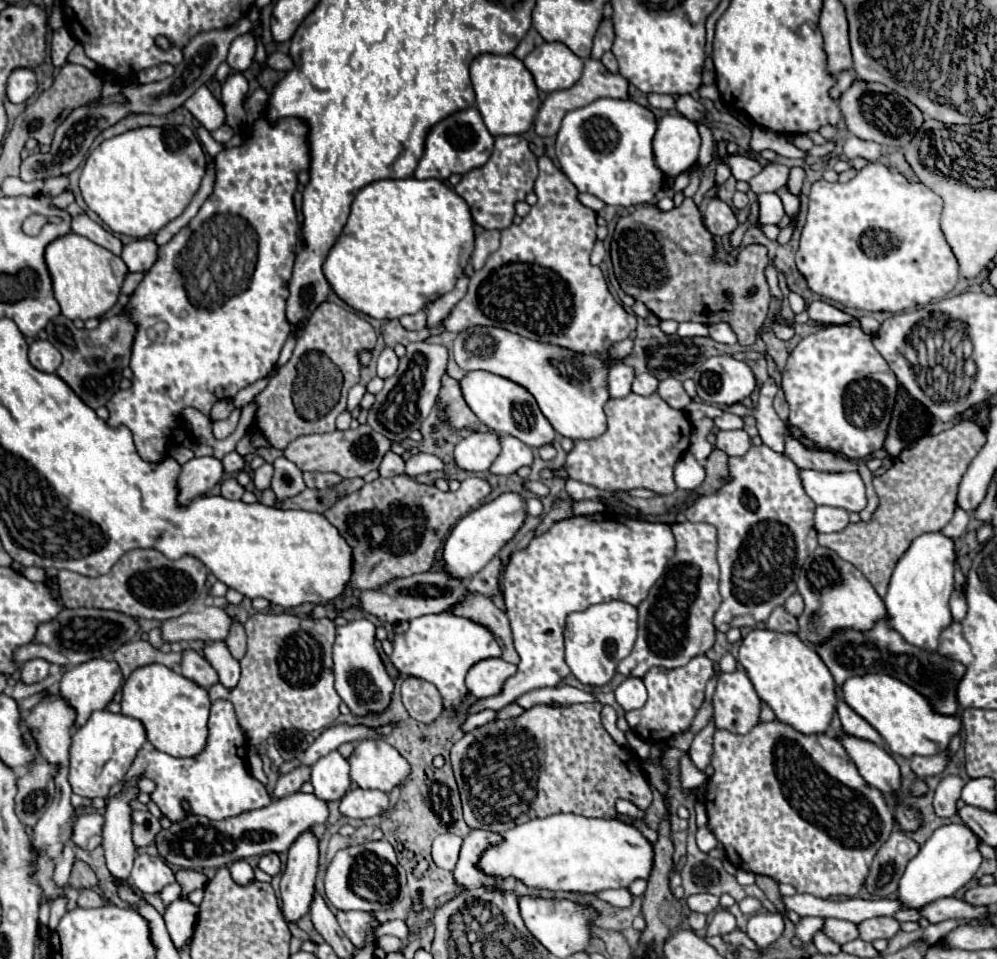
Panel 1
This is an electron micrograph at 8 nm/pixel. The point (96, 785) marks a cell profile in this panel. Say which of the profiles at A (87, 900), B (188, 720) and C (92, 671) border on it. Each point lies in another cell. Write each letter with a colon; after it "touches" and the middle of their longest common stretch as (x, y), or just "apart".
A: apart
B: touches (139, 721)
C: touches (89, 717)

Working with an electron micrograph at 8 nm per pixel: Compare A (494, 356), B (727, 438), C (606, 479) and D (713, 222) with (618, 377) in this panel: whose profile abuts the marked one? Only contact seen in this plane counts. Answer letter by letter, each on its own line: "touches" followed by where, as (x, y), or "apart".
A: touches (608, 375)
B: apart
C: touches (621, 397)
D: apart

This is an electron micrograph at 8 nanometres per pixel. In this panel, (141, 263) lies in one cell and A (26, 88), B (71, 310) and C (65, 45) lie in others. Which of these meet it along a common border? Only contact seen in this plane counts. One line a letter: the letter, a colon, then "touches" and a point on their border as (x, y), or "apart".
A: apart
B: touches (124, 263)
C: apart

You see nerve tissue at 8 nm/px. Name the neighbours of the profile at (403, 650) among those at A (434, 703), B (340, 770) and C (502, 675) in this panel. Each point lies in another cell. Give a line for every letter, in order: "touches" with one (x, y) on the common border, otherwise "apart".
A: touches (432, 684)
B: apart
C: touches (474, 665)

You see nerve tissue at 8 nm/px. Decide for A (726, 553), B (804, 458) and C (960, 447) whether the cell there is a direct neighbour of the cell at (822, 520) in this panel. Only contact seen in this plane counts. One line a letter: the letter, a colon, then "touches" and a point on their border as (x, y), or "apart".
A: touches (813, 518)
B: apart
C: touches (833, 532)

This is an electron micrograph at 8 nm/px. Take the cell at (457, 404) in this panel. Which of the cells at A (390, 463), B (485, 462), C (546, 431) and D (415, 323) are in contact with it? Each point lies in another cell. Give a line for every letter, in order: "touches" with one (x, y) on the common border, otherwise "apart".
A: apart
B: touches (477, 430)
C: touches (469, 408)
D: apart

